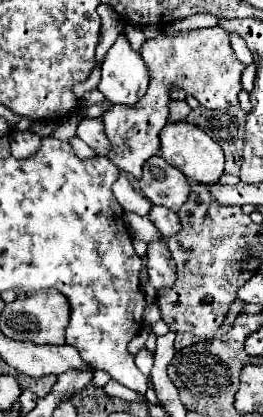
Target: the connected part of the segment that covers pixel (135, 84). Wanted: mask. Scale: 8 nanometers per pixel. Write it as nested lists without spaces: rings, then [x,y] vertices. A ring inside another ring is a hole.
[[[121,34],[103,60],[99,90],[109,102],[135,104],[147,90],[149,74],[141,54],[137,54]]]

